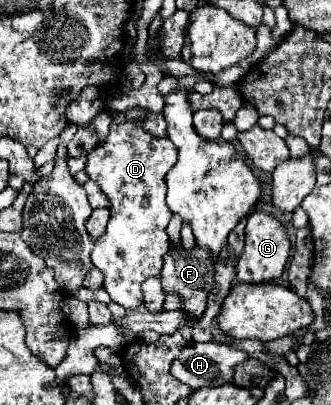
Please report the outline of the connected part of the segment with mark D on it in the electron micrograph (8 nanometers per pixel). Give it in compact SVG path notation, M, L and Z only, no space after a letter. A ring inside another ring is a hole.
M133 120L121 124L113 122L107 138L89 154L85 168L89 178L99 184L113 204L107 232L95 242L91 260L93 266L103 272L103 286L111 300L127 310L143 306L141 284L151 276L159 276L163 254L169 250L169 236L165 228L171 218L171 210L165 202L165 174L177 162L177 148L169 138L143 134L147 132L143 132L143 128L139 128L139 124ZM131 132L139 132L141 138L133 136Z

